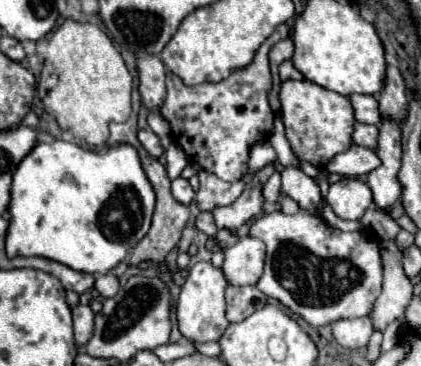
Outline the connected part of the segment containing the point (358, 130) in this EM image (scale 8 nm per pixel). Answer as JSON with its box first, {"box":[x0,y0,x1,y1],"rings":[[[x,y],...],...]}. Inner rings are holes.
{"box":[353,122,379,148],"rings":[[[355,122],[355,126],[353,126],[353,142],[359,144],[359,146],[375,148],[377,146],[377,132],[379,132],[377,126]]]}

